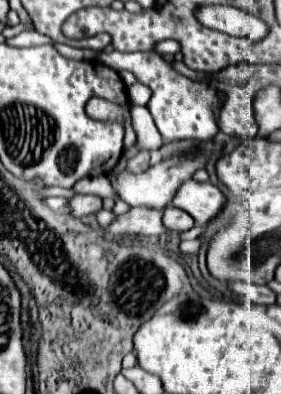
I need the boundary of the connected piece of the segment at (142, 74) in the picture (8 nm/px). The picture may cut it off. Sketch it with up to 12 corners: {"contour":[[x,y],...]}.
{"contour":[[101,51],[151,87],[165,141],[211,141],[223,93],[179,75],[155,51]]}

